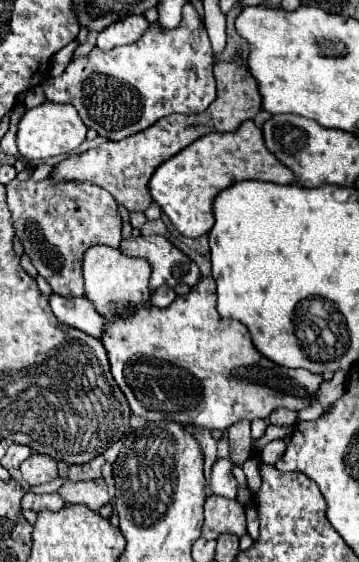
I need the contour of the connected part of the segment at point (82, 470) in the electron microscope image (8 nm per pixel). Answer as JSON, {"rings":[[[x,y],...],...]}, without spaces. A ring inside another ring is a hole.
{"rings":[[[96,456],[94,460],[86,462],[86,464],[74,464],[68,468],[68,476],[72,480],[96,480],[102,478],[102,466],[104,466],[104,458]]]}

